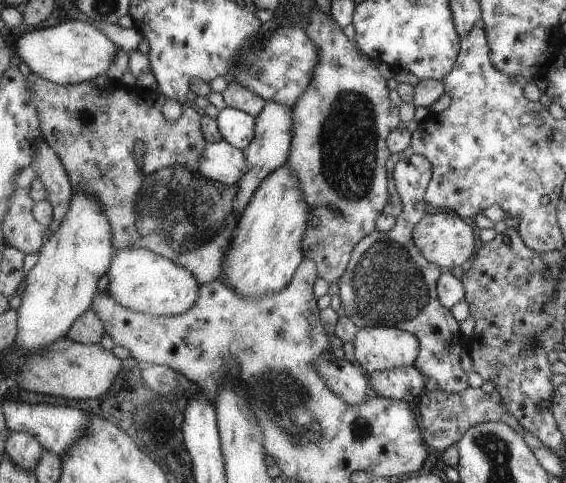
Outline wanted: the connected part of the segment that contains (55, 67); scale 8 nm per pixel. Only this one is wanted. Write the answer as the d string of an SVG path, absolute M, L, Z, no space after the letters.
M66 20L55 26L29 32L17 41L21 61L37 75L56 84L78 84L108 73L121 49L103 30L88 21Z

